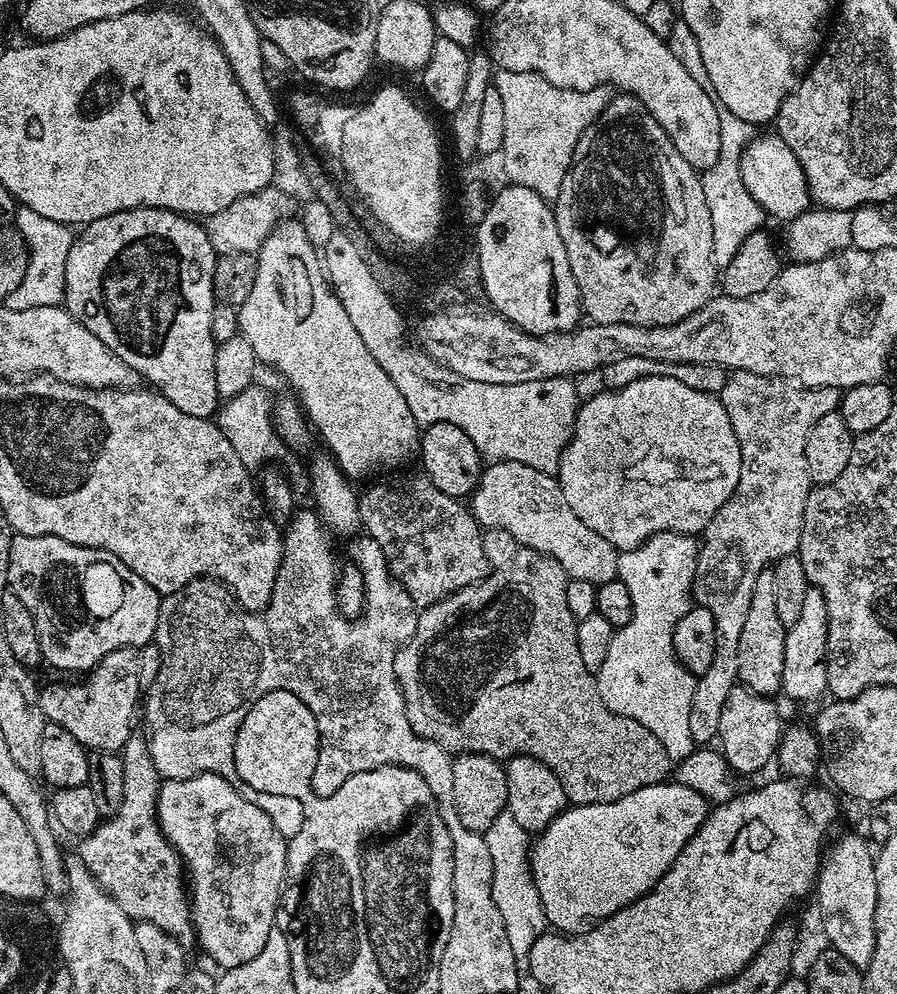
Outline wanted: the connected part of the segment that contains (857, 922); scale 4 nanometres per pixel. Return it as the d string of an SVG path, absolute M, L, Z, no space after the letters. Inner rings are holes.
M844 836L823 853L814 885L822 928L831 947L845 954L856 968L864 970L875 948L875 906L877 904L875 857L865 843L848 848Z

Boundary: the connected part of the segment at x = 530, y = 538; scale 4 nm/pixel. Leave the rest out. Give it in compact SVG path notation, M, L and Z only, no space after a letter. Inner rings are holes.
M513 460L489 463L481 471L478 486L472 491L470 511L485 529L501 528L517 540L520 548L532 548L554 558L573 580L603 586L617 579L621 553L570 510L570 502L566 502L562 494L559 479L551 472L534 470L534 466Z

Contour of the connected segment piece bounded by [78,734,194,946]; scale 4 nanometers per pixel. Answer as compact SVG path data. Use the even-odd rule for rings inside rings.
M134 734L126 742L122 755L124 758L124 790L120 807L115 809L112 817L105 819L88 836L79 841L78 855L82 863L88 867L90 874L99 882L106 894L122 906L122 910L134 922L150 922L158 926L166 934L170 934L178 943L191 945L194 940L192 923L192 906L190 892L186 887L185 861L180 859L176 847L164 837L160 829L160 820L156 816L156 803L160 793L162 777L154 766L152 751L148 748L148 740Z

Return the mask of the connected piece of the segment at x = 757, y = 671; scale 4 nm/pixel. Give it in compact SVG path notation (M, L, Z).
M766 570L758 574L758 582L754 582L754 594L750 598L750 611L746 614L746 622L742 626L742 638L738 638L738 674L739 683L760 696L775 697L781 691L782 666L786 654L786 629L782 618L778 618L776 608L776 583L774 574Z

